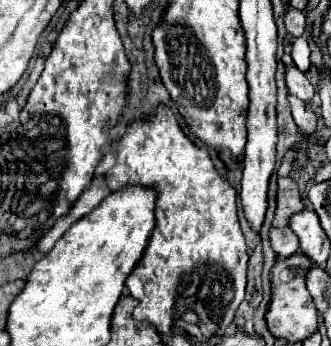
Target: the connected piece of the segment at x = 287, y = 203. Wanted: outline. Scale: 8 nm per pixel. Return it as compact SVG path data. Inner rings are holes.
M283 177L277 181L277 211L273 219L273 227L285 227L289 223L289 217L293 213L299 213L303 209L297 183L289 177Z

